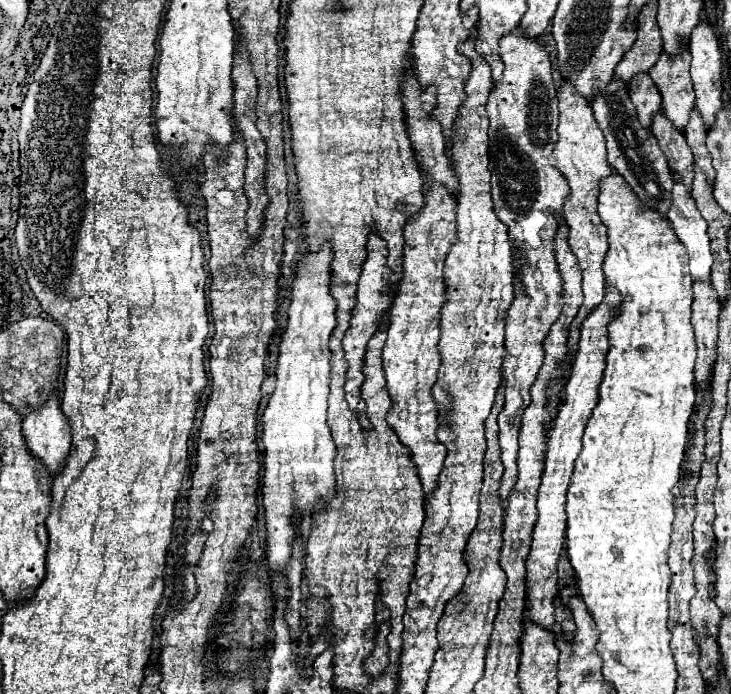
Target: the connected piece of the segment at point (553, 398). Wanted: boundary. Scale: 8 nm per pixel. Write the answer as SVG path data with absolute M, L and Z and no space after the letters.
M563 84L559 90L559 142L555 144L553 150L553 166L567 178L569 186L571 186L571 196L567 198L565 204L565 220L569 226L569 246L571 252L577 258L577 264L581 268L583 274L583 294L585 294L585 302L581 304L575 320L571 322L569 328L569 340L567 340L567 348L569 354L567 358L559 364L559 368L563 370L563 376L557 380L551 380L547 384L547 412L555 414L561 406L561 394L563 388L567 384L569 372L573 368L573 360L575 360L575 352L577 352L577 342L579 342L579 328L581 322L591 314L591 310L595 310L595 306L599 302L603 302L605 296L605 274L603 274L603 260L605 260L605 252L607 252L607 232L603 222L599 220L597 214L597 198L599 198L599 184L611 176L613 168L607 162L607 150L605 150L605 136L599 130L595 118L593 118L593 110L591 104L583 98L575 94L575 88L571 84Z

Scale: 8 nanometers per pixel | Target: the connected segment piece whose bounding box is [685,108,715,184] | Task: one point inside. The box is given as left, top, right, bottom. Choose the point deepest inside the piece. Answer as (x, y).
(695, 133)

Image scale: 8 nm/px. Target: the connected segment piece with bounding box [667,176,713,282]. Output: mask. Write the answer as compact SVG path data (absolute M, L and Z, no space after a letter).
M679 176L675 178L673 186L673 204L669 208L669 222L673 224L673 230L679 238L679 242L687 248L689 266L691 266L691 278L707 282L713 254L709 250L709 236L707 236L707 224L701 218L695 200L687 194L685 186L681 184Z

